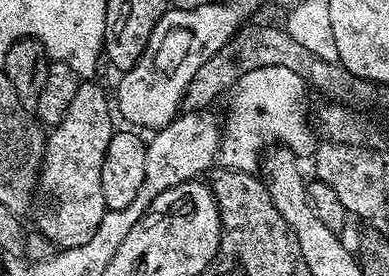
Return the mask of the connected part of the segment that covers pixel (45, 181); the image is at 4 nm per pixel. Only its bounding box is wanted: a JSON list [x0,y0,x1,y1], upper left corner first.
[31,79,115,250]

